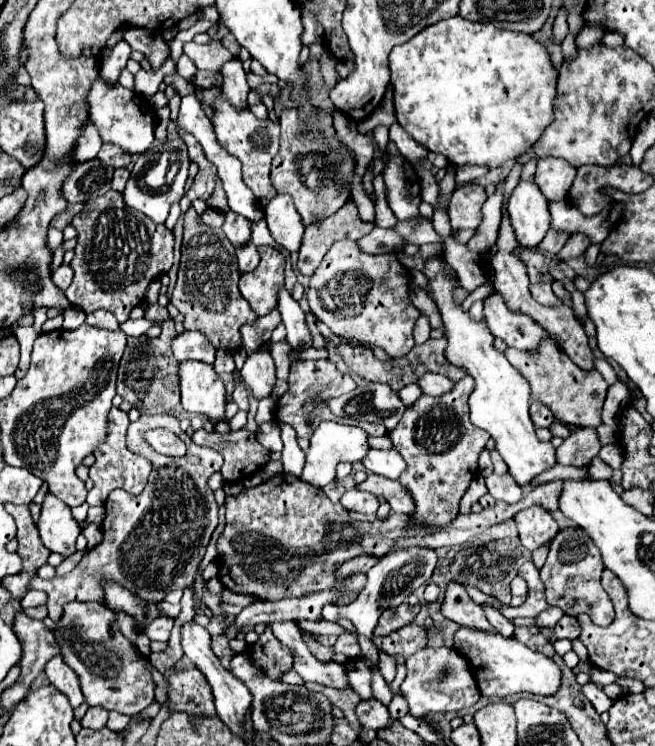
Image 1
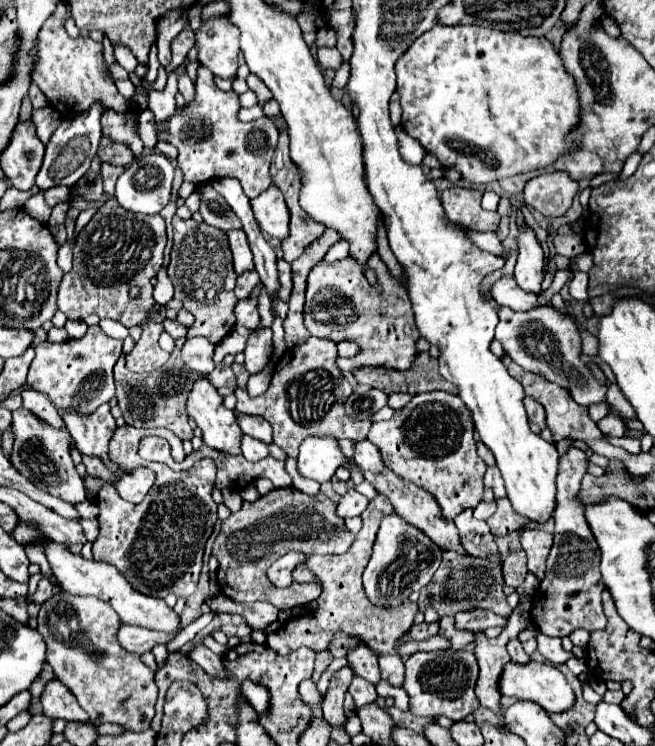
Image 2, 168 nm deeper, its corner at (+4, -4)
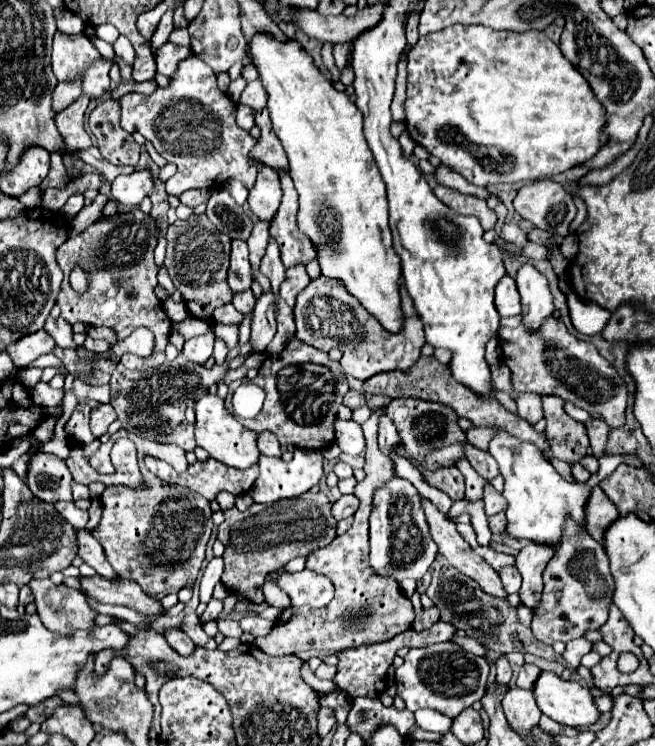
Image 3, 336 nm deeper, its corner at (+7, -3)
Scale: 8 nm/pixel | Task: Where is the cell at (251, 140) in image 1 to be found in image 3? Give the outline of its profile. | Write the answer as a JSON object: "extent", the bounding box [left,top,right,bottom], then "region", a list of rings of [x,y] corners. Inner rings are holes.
{"extent":[120,55,264,195],"region":[[[196,55],[180,61],[168,89],[158,87],[152,95],[128,93],[120,97],[120,103],[122,127],[128,133],[138,131],[164,159],[178,165],[178,171],[166,181],[168,195],[202,187],[216,189],[230,179],[238,179],[246,189],[252,189],[256,173],[264,167],[262,161],[250,157],[258,139],[236,125],[236,103],[218,89],[216,75]]]}

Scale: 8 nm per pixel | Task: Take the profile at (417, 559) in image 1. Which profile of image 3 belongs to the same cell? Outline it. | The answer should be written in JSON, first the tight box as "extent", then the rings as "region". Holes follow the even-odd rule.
{"extent":[370,477,436,583],"region":[[[392,477],[384,487],[374,493],[374,509],[370,513],[370,565],[380,577],[392,577],[402,583],[404,579],[420,581],[436,559],[436,543],[428,533],[424,511],[416,487],[400,477]]]}

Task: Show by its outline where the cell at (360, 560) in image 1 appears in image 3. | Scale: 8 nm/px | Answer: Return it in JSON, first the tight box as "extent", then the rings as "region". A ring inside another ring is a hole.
{"extent":[254,407,414,655],"region":[[[386,407],[372,409],[370,419],[362,425],[362,431],[366,437],[366,465],[364,465],[366,477],[354,489],[354,495],[360,499],[360,507],[354,513],[352,527],[344,535],[336,537],[328,547],[318,549],[316,553],[312,553],[306,559],[308,569],[326,575],[334,583],[336,595],[322,609],[312,609],[312,607],[284,609],[282,615],[278,617],[276,625],[272,627],[272,631],[264,637],[256,637],[256,641],[254,641],[254,645],[268,655],[290,655],[290,653],[298,655],[298,653],[308,653],[308,651],[336,653],[346,647],[382,643],[382,641],[390,641],[398,633],[410,629],[410,625],[414,621],[412,603],[402,593],[398,583],[374,575],[368,565],[372,493],[384,481],[392,479],[388,457],[382,455],[378,449],[378,421],[384,413],[386,413]]]}

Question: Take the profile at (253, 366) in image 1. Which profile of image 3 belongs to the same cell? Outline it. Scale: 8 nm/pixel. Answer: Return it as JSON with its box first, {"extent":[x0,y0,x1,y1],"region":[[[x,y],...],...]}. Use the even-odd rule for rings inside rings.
{"extent":[250,293,276,353],"region":[[[264,293],[254,307],[254,319],[252,319],[252,335],[250,335],[250,347],[254,353],[264,353],[268,343],[272,341],[276,333],[276,317],[274,317],[274,295]]]}

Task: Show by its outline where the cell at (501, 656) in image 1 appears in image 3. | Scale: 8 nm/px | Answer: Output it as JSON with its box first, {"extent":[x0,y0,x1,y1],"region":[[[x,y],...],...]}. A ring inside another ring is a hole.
{"extent":[532,671,600,725],"region":[[[548,671],[540,673],[536,685],[532,687],[532,693],[540,711],[562,725],[592,725],[600,715],[588,687],[574,681],[564,681]]]}

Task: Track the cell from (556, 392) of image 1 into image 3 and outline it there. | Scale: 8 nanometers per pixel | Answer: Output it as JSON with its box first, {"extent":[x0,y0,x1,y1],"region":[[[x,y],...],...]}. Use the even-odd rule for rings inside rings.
{"extent":[542,397,588,465],"region":[[[542,397],[544,419],[546,419],[546,437],[550,443],[550,455],[574,465],[586,455],[588,433],[584,423],[572,419],[564,411],[564,399],[560,397]]]}

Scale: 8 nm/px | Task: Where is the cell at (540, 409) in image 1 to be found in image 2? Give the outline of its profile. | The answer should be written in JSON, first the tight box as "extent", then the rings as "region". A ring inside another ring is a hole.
{"extent":[523,396,545,428],"region":[[[525,396],[523,404],[525,404],[525,410],[527,410],[529,420],[533,420],[539,428],[545,428],[545,410],[543,410],[543,406],[537,400],[529,398],[529,396]]]}

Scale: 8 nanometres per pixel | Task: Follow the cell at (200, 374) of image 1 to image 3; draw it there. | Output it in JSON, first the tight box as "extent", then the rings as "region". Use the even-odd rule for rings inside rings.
{"extent":[196,395,258,469],"region":[[[204,395],[196,403],[196,443],[210,453],[210,457],[222,461],[224,465],[236,469],[248,469],[258,461],[258,447],[256,447],[256,433],[246,429],[226,407],[218,395]]]}

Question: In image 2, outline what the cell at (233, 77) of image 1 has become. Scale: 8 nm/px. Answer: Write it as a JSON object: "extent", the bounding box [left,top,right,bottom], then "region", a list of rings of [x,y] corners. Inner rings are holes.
{"extent":[195,14,239,80],"region":[[[225,14],[201,22],[199,30],[195,32],[195,46],[201,66],[225,80],[235,76],[239,56],[239,28],[233,26]]]}

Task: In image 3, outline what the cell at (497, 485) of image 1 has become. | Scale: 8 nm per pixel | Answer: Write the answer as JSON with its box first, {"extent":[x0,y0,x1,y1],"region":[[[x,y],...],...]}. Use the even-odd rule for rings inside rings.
{"extent":[466,445,498,481],"region":[[[468,445],[466,449],[468,449],[466,459],[476,469],[478,475],[482,475],[486,481],[492,481],[494,477],[498,477],[498,465],[486,451],[480,451],[480,449],[472,447],[472,445]]]}

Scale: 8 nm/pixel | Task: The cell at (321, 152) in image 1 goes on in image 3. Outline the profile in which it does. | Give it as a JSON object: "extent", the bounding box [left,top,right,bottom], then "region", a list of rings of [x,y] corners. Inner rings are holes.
{"extent":[270,169,316,267],"region":[[[278,169],[278,175],[282,181],[284,197],[282,197],[282,205],[280,205],[274,221],[270,223],[270,235],[280,245],[282,261],[286,267],[292,267],[298,263],[306,265],[316,257],[316,247],[312,245],[312,241],[308,241],[308,237],[304,237],[304,233],[300,233],[300,229],[296,225],[298,195],[296,195],[296,189],[292,185],[288,171]]]}

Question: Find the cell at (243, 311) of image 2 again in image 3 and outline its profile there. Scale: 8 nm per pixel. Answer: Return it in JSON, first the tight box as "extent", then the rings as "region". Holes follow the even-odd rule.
{"extent":[214,305,244,325],"region":[[[222,305],[214,311],[214,321],[216,323],[224,323],[224,325],[238,325],[244,317],[240,317],[240,313],[236,313],[234,305]]]}

